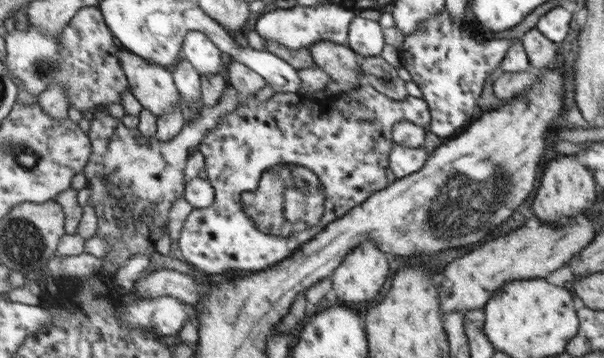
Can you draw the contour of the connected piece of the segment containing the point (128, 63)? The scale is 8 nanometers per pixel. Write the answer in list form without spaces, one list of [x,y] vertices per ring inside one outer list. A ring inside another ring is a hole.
[[[121,45],[122,68],[135,97],[160,118],[179,109],[182,95],[174,80],[173,70],[147,61]]]

